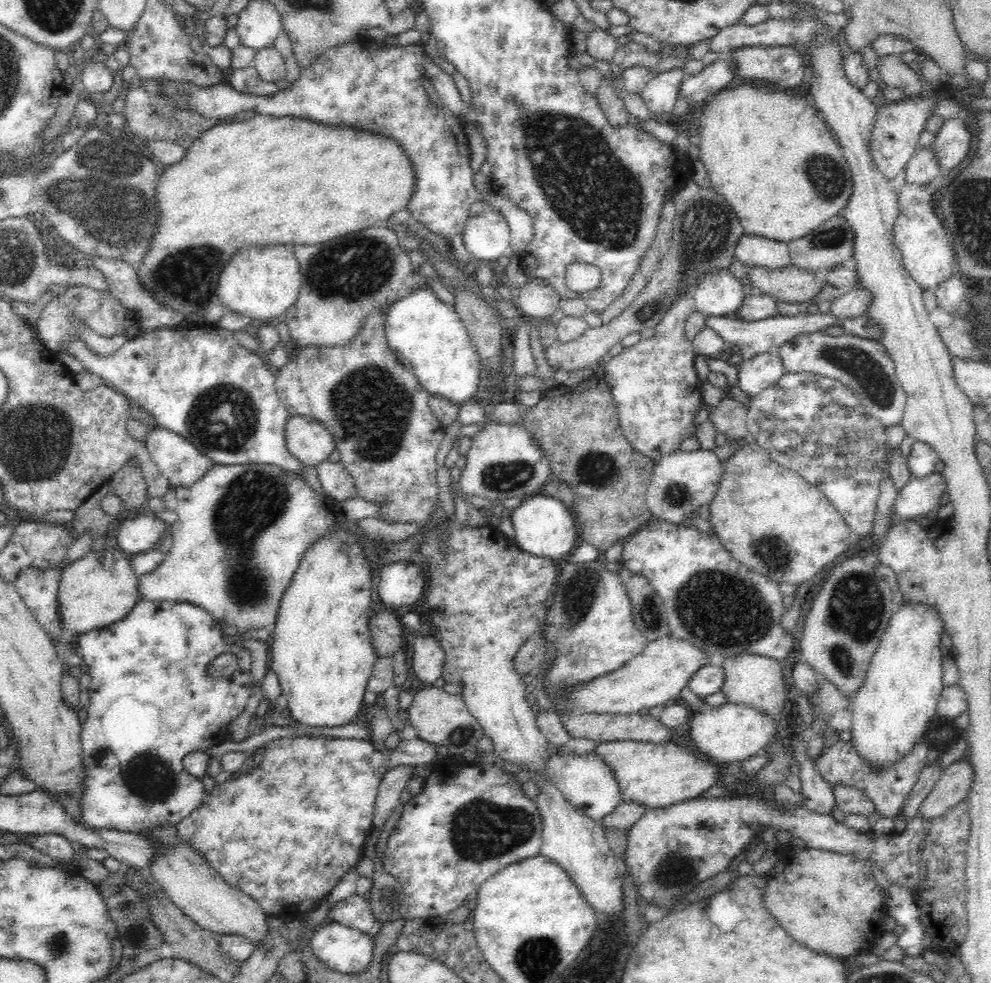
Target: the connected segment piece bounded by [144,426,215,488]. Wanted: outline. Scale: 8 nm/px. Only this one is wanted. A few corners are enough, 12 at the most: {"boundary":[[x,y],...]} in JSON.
{"boundary":[[151,427],[144,440],[172,488],[192,486],[214,461],[187,438]]}

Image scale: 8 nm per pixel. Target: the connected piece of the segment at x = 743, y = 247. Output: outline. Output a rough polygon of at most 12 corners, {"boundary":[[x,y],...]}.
{"boundary":[[746,233],[734,257],[746,267],[791,266],[787,243]]}

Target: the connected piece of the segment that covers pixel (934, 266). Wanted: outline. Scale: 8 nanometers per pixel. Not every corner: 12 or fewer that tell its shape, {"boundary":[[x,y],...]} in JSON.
{"boundary":[[937,185],[898,192],[894,242],[923,291],[959,275]]}

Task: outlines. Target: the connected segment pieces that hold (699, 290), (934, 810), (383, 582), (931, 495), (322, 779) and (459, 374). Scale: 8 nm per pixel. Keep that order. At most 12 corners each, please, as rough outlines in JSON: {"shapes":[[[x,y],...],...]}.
{"shapes":[[[728,269],[694,288],[694,311],[725,316],[741,308],[746,290]],[[971,764],[946,767],[922,802],[924,822],[942,818],[967,799],[974,779]],[[394,561],[377,571],[378,596],[396,613],[426,586],[424,568]],[[940,473],[911,478],[892,512],[904,521],[932,516],[946,481]],[[272,740],[177,835],[268,915],[356,862],[393,767],[436,746]],[[416,285],[385,338],[429,395],[462,405],[482,368],[454,306]]]}

